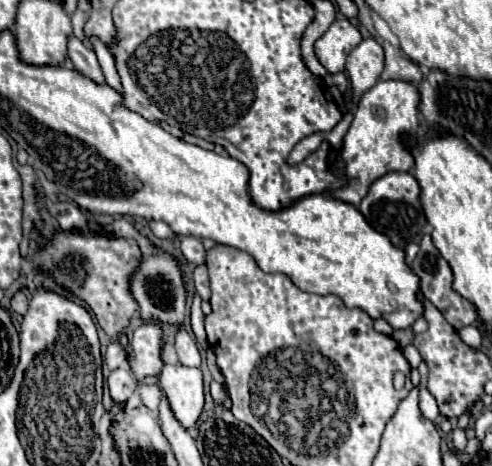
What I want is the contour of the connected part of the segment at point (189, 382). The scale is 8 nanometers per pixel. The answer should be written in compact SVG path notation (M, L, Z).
M178 364L172 368L172 372L160 374L160 386L166 392L174 416L182 422L182 426L194 426L204 406L202 370Z

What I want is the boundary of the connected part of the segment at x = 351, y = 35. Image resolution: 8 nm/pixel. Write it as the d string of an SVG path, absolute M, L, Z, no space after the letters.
M346 18L336 20L322 38L316 40L314 52L320 64L330 72L344 72L346 56L362 42L362 36L356 26L352 26Z

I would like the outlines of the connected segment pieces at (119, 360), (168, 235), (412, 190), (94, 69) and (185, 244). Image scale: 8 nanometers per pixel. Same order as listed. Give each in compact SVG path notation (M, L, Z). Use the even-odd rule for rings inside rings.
M112 342L112 344L108 346L104 358L106 358L106 364L108 364L110 370L116 370L116 368L120 368L120 366L126 364L126 354L124 354L124 350L122 350L116 342Z
M150 222L148 224L150 226L150 230L152 230L152 234L160 239L174 239L176 235L170 230L170 226L166 226L166 222Z
M390 172L386 176L378 178L370 186L366 198L360 204L360 212L364 214L366 222L376 232L388 236L394 246L404 248L410 240L420 236L420 232L426 224L426 216L422 212L422 204L420 204L418 196L420 196L420 186L410 172Z
M72 36L70 42L68 42L68 56L70 56L70 60L76 66L76 70L82 76L94 80L96 84L106 84L104 74L102 74L102 68L100 68L98 60L96 60L96 54L90 52L90 48L86 48L82 44L82 40L78 40L76 36Z
M180 236L180 248L182 248L182 254L184 254L184 258L188 262L192 262L192 264L204 264L204 260L206 260L206 248L202 246L200 238Z

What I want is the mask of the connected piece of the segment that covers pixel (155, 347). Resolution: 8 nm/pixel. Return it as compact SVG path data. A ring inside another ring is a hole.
M154 322L142 324L134 330L130 340L132 348L132 374L138 380L156 384L156 374L162 370L160 350L162 350L162 328Z

